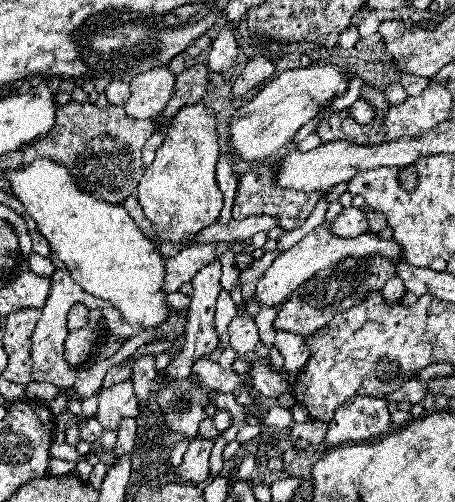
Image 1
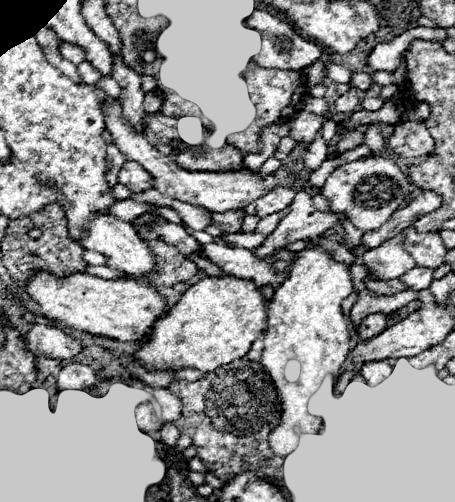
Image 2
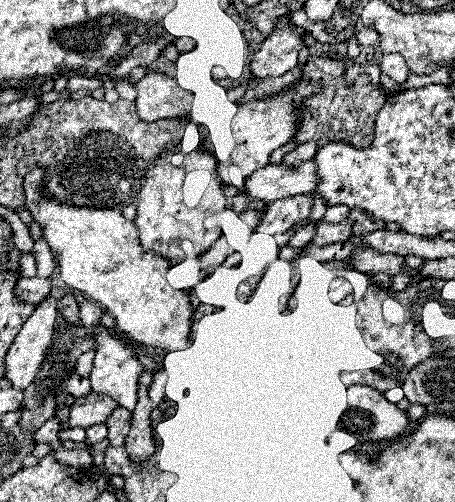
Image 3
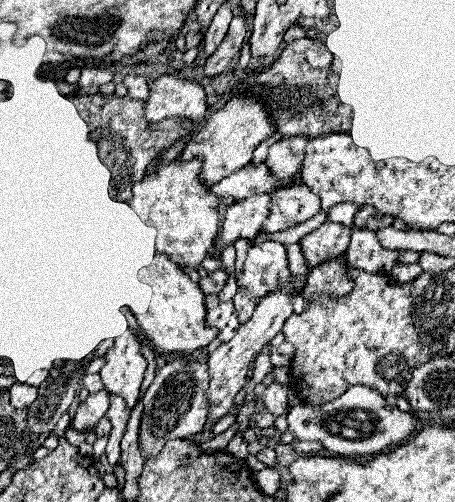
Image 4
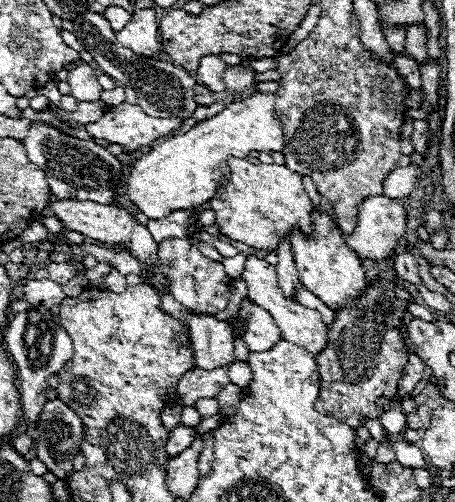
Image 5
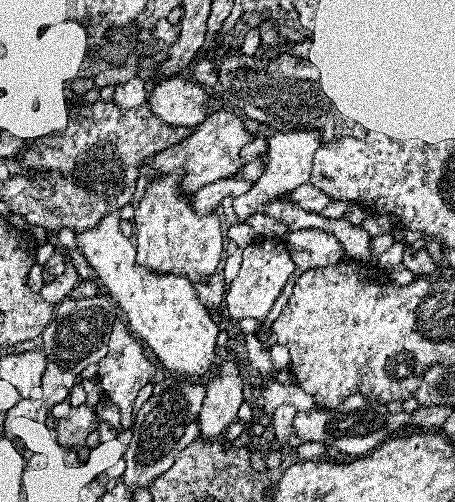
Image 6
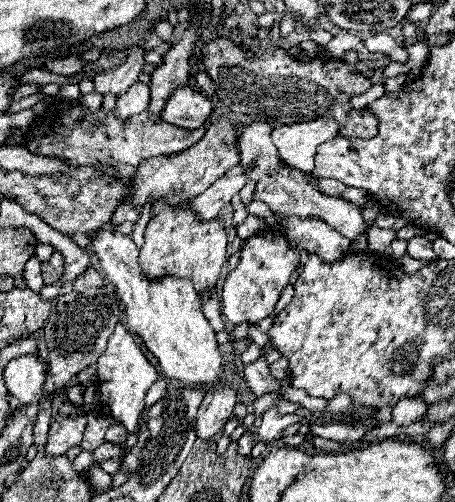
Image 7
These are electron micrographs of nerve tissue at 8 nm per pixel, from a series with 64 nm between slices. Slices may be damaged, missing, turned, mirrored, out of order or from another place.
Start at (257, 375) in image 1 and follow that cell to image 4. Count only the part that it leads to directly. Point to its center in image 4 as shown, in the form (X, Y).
(275, 398)

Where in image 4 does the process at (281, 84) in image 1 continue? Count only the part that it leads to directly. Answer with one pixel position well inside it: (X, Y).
(228, 141)

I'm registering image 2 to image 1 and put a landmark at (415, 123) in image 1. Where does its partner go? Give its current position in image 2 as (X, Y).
(10, 186)

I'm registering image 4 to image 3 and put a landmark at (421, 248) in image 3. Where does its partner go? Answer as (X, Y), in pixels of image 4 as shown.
(426, 245)

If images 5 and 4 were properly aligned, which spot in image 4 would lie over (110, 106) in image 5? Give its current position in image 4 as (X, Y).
(106, 387)

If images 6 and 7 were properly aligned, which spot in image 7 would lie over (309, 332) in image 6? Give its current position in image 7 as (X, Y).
(308, 330)

